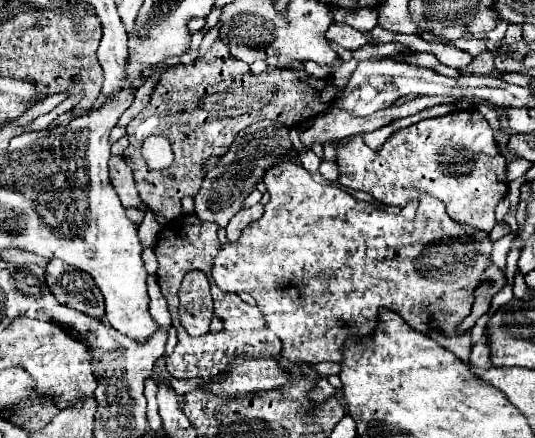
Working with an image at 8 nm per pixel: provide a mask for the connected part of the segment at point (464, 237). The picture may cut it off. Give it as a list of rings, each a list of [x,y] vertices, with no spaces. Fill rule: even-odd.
[[[282,162],[274,168],[270,168],[264,174],[262,182],[266,184],[266,190],[270,194],[270,202],[264,206],[264,216],[260,220],[248,224],[242,230],[242,236],[238,238],[238,242],[234,242],[234,244],[228,244],[224,236],[220,238],[222,248],[220,248],[220,252],[214,260],[212,276],[214,276],[214,282],[220,290],[224,290],[224,292],[248,292],[258,302],[258,308],[266,316],[266,322],[268,322],[270,330],[274,330],[274,334],[282,340],[282,352],[280,354],[286,360],[290,360],[290,362],[298,362],[298,360],[300,362],[340,362],[342,360],[342,342],[348,336],[354,338],[354,336],[372,334],[374,326],[378,324],[378,310],[380,308],[386,308],[386,310],[392,310],[392,312],[400,314],[418,332],[426,334],[428,330],[442,330],[448,336],[454,336],[454,328],[470,314],[474,288],[484,280],[484,270],[486,270],[486,264],[490,260],[490,250],[492,250],[490,240],[486,238],[486,232],[480,232],[480,230],[474,230],[470,226],[462,226],[462,224],[454,222],[446,214],[444,204],[440,200],[424,194],[420,198],[420,208],[416,210],[414,220],[406,220],[406,218],[400,218],[400,216],[390,216],[386,212],[376,210],[368,202],[356,200],[354,196],[350,196],[348,192],[344,192],[340,188],[334,188],[334,186],[328,186],[328,184],[318,184],[312,178],[312,174],[304,170],[304,166],[300,162]],[[428,292],[430,292],[430,300],[424,298]]]

